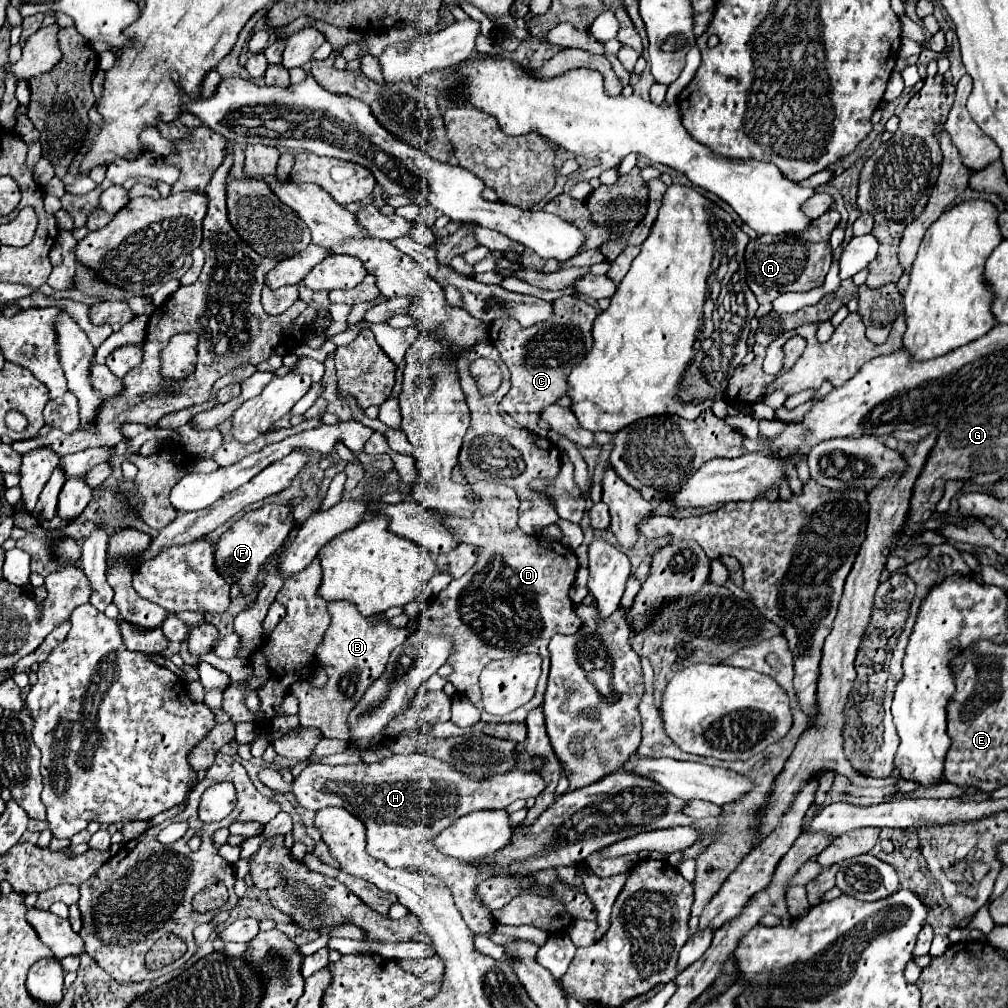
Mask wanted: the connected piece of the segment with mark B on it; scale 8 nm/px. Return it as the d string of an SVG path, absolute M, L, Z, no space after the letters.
M333 601L327 603L329 615L331 615L331 623L317 647L317 661L323 665L323 669L329 675L329 681L323 689L315 689L308 684L308 681L297 682L291 687L291 695L299 699L299 721L305 727L317 727L321 729L323 737L335 737L335 739L347 739L349 741L349 727L347 727L347 713L353 709L353 705L363 697L365 689L369 687L371 681L375 681L381 671L387 665L387 651L393 651L397 645L405 643L407 639L407 629L401 627L393 627L389 621L379 621L379 623L371 623L369 619L363 619L363 615L357 611L357 607L353 607L353 603L345 603L345 601Z

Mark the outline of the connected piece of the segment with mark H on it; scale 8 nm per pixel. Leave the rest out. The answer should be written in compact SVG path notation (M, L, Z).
M409 753L391 755L373 765L307 765L293 779L291 797L303 809L317 811L333 805L359 817L367 827L369 855L383 859L389 867L413 867L437 875L437 879L443 879L443 883L453 891L455 903L469 929L487 933L493 925L493 913L477 897L477 867L469 861L441 855L437 845L433 845L433 837L471 811L505 809L515 799L537 797L543 789L545 783L541 775L535 773L511 769L485 779L473 779L473 775L465 775L433 755Z

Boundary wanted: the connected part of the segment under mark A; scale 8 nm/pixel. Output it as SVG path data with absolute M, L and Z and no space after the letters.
M827 211L825 215L817 217L807 231L793 233L793 235L761 235L759 239L751 241L745 251L745 265L747 265L747 285L755 293L759 301L757 317L771 311L771 301L777 293L787 291L811 291L825 281L829 271L827 267L827 245L831 231L839 223L837 211Z

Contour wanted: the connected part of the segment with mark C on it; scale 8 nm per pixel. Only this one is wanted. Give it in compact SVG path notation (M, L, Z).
M573 295L559 297L555 301L555 315L547 321L547 327L535 325L523 329L515 319L495 319L489 327L489 341L501 353L503 363L511 373L511 389L503 397L501 407L505 413L539 413L543 407L555 403L559 397L569 395L569 369L591 351L591 327L597 313L595 309Z

